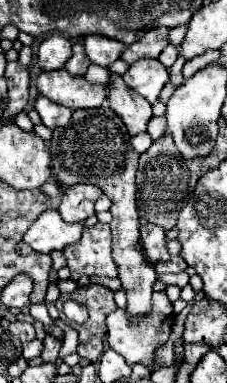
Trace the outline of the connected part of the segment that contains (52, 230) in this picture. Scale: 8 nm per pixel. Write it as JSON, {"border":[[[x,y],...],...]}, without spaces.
{"border":[[[51,209],[39,215],[39,219],[23,235],[23,241],[33,251],[49,255],[55,249],[63,249],[65,245],[79,241],[81,231],[83,231],[83,223],[75,223],[75,225],[63,223],[59,213]]]}

